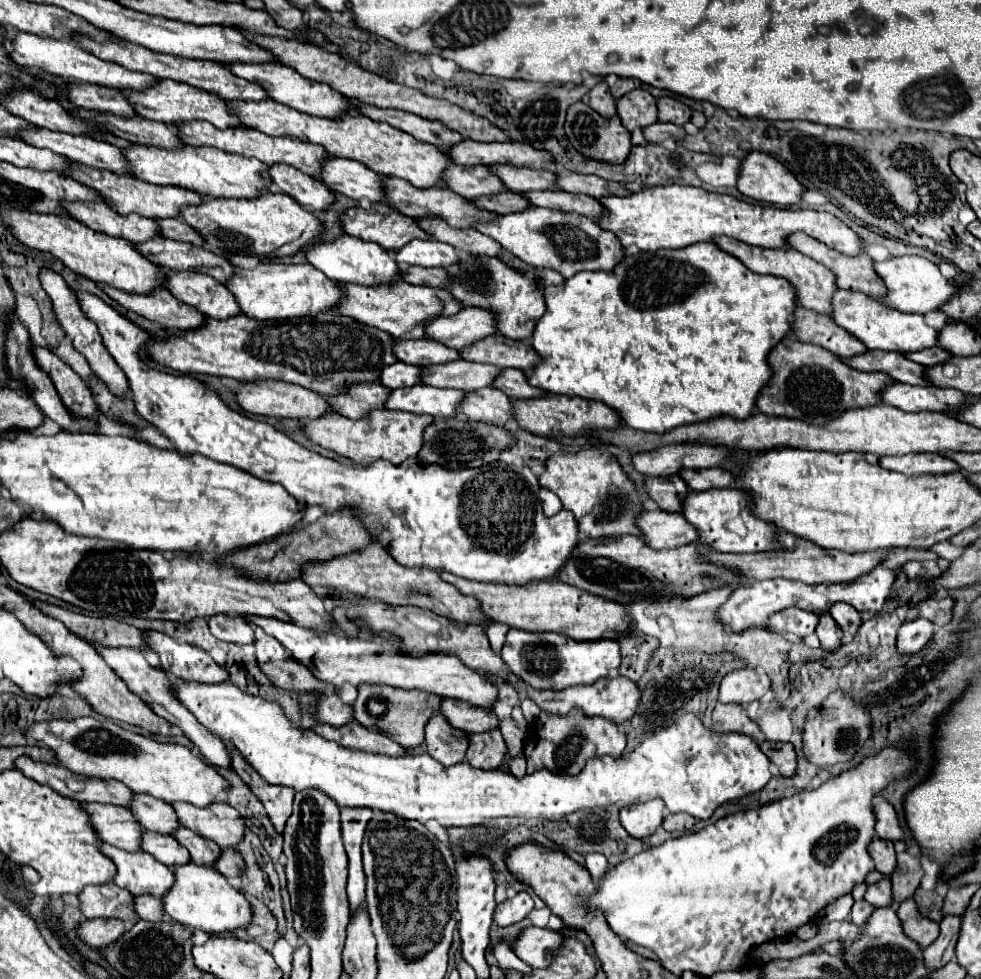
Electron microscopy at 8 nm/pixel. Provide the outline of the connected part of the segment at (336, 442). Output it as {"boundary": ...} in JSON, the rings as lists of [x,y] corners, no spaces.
{"boundary":[[[371,411],[367,419],[347,419],[343,415],[331,413],[325,417],[319,417],[315,421],[305,423],[305,435],[313,441],[319,443],[325,449],[331,449],[343,457],[349,457],[353,463],[359,465],[369,465],[375,461],[391,461],[393,465],[399,465],[407,459],[413,459],[419,455],[423,447],[423,433],[425,429],[435,421],[431,415],[415,415],[407,411]]]}

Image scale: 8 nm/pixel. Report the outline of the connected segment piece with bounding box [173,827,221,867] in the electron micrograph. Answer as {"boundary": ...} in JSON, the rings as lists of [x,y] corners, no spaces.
{"boundary":[[[179,827],[179,831],[175,831],[173,837],[191,853],[191,861],[195,865],[213,867],[215,861],[221,857],[221,849],[219,849],[217,843],[211,843],[211,841],[203,839],[201,835],[195,835],[187,827]]]}

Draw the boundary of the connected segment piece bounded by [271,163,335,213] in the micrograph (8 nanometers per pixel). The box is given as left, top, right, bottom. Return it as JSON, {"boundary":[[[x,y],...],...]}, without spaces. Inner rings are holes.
{"boundary":[[[273,165],[271,167],[271,179],[275,179],[275,185],[279,191],[293,197],[301,207],[309,211],[327,211],[335,203],[335,193],[325,185],[319,183],[317,177],[311,177],[291,165]]]}

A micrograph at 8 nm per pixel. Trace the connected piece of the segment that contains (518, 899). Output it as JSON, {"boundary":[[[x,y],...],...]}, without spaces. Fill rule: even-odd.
{"boundary":[[[521,891],[513,899],[507,899],[503,905],[497,905],[495,923],[499,927],[507,927],[507,925],[519,923],[533,911],[533,907],[535,907],[535,903],[533,903],[531,895],[527,891]]]}

